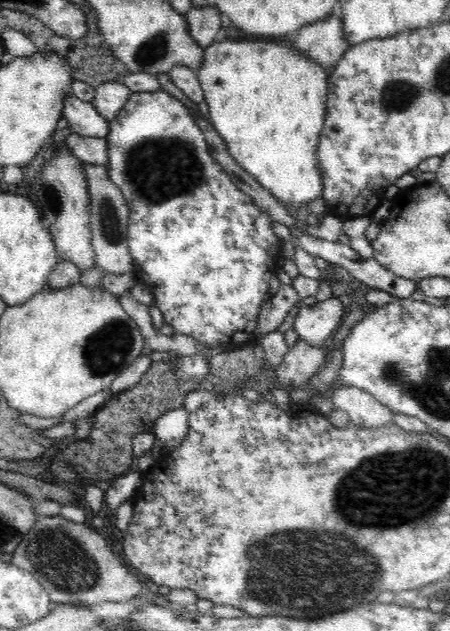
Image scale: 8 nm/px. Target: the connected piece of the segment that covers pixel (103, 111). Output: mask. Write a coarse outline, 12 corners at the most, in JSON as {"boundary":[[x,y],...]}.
{"boundary":[[121,81],[95,88],[92,104],[101,117],[116,118],[132,91]]}

